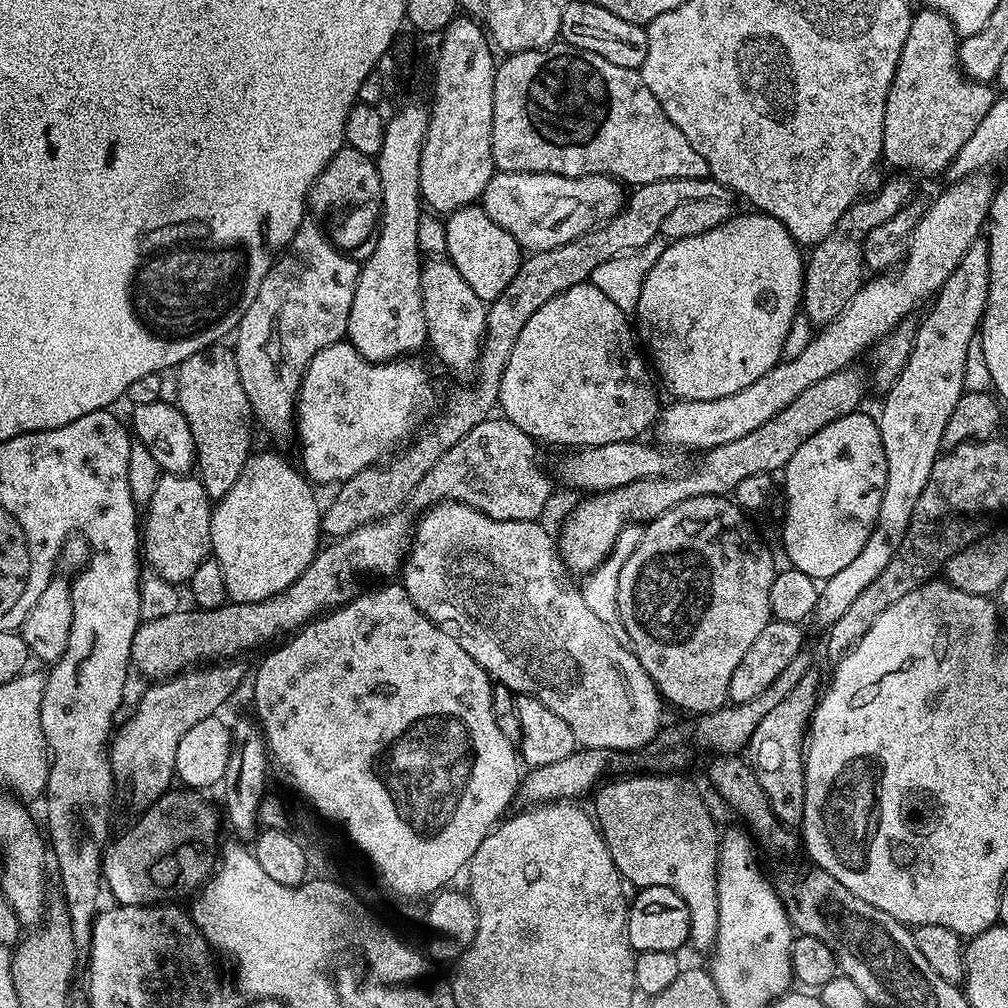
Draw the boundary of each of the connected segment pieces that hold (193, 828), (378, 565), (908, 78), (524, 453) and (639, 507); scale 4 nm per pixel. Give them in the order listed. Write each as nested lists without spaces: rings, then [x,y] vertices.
[[[169,790],[164,793],[164,796],[161,800],[155,800],[151,808],[143,809],[139,813],[140,821],[133,826],[129,832],[124,832],[120,837],[113,839],[111,843],[105,847],[104,854],[102,857],[102,880],[106,885],[106,892],[113,896],[113,901],[116,904],[155,904],[157,902],[176,902],[179,901],[179,896],[188,896],[191,897],[193,893],[197,891],[203,885],[204,881],[208,879],[210,873],[213,871],[214,865],[218,860],[217,844],[216,844],[216,835],[220,832],[220,824],[222,828],[222,816],[218,811],[216,813],[216,808],[212,804],[207,804],[203,800],[203,795],[197,794],[192,790]]]
[[[404,510],[391,512],[386,518],[325,543],[304,573],[277,596],[257,604],[226,602],[220,608],[202,608],[192,612],[178,610],[162,618],[144,620],[132,639],[135,671],[137,668],[142,675],[149,676],[149,681],[159,682],[209,662],[240,658],[243,652],[252,652],[263,644],[271,645],[301,631],[305,624],[333,612],[335,608],[349,604],[357,591],[356,584],[368,586],[379,576],[392,578],[395,572],[397,575],[401,571],[414,531],[413,517],[408,517],[406,513]]]
[[[921,7],[919,11],[913,15],[910,22],[910,34],[906,34],[906,42],[902,46],[902,54],[894,70],[894,78],[890,82],[884,111],[882,156],[885,161],[888,159],[896,170],[943,173],[970,138],[970,134],[978,130],[978,122],[986,118],[986,110],[990,110],[990,106],[996,101],[997,93],[992,84],[972,80],[961,70],[960,45],[950,18],[932,8]]]
[[[503,418],[478,422],[478,426],[474,426],[466,438],[454,442],[454,446],[434,462],[426,478],[418,482],[411,507],[427,510],[434,504],[452,500],[456,504],[468,504],[495,520],[539,521],[552,496],[552,480],[540,469],[540,452],[536,448],[539,448],[537,441],[518,430],[514,422]]]
[[[852,366],[846,367],[840,372],[830,374],[830,378],[822,378],[822,382],[810,386],[810,390],[802,390],[802,394],[798,398],[794,398],[794,402],[790,402],[790,406],[786,406],[778,414],[774,414],[774,418],[770,418],[770,422],[762,422],[762,426],[758,426],[758,430],[750,430],[750,434],[745,434],[734,442],[726,442],[726,446],[707,449],[705,456],[708,457],[697,468],[690,469],[685,476],[673,474],[659,476],[653,480],[639,480],[630,482],[621,488],[611,488],[609,492],[598,492],[584,498],[584,501],[569,514],[568,521],[561,526],[560,536],[558,532],[558,547],[565,568],[572,574],[593,572],[612,552],[617,534],[627,525],[633,522],[657,520],[659,516],[666,514],[666,510],[678,506],[678,502],[686,502],[695,496],[728,496],[734,492],[743,479],[764,473],[776,474],[787,468],[790,458],[794,458],[794,450],[798,450],[798,446],[802,446],[802,442],[806,438],[818,434],[818,430],[822,430],[822,426],[857,411],[863,405],[860,403],[864,400],[864,380],[854,369],[855,367]]]

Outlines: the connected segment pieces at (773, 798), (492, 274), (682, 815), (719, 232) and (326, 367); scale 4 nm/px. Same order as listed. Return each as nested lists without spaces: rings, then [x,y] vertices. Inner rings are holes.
[[[813,670],[802,674],[798,686],[794,686],[794,690],[790,690],[790,695],[779,706],[774,706],[774,710],[770,710],[770,714],[766,714],[766,718],[762,718],[762,722],[758,722],[758,730],[754,730],[746,749],[746,759],[756,769],[758,786],[762,786],[762,790],[766,794],[766,798],[772,803],[772,809],[777,818],[780,819],[780,823],[789,826],[800,826],[804,822],[804,795],[806,794],[804,749],[808,726],[812,723],[816,701],[822,692],[822,680],[820,684],[818,672]]]
[[[479,203],[468,204],[460,208],[457,212],[451,213],[444,224],[444,248],[447,259],[451,260],[458,274],[466,278],[466,283],[470,285],[470,290],[478,294],[478,298],[485,302],[491,302],[514,282],[514,274],[518,274],[522,259],[522,249],[517,240]]]
[[[624,774],[601,783],[595,789],[595,796],[594,819],[610,850],[610,858],[614,858],[620,879],[631,887],[633,884],[636,890],[650,886],[666,886],[674,890],[674,894],[686,902],[686,910],[690,910],[688,944],[704,954],[711,953],[718,930],[718,854],[721,833],[716,832],[712,812],[704,805],[699,790],[684,774]]]
[[[747,211],[741,216],[739,214],[729,216],[726,222],[714,226],[714,230],[706,230],[702,234],[694,234],[690,238],[671,241],[668,249],[662,254],[662,258],[658,258],[658,262],[654,262],[654,266],[642,282],[642,296],[638,298],[638,306],[634,313],[634,320],[637,320],[635,323],[638,325],[638,336],[643,343],[644,340],[648,343],[649,353],[647,352],[647,355],[658,376],[658,371],[660,371],[659,379],[662,384],[662,379],[664,379],[665,386],[673,392],[671,394],[673,397],[682,400],[726,398],[726,394],[738,394],[738,390],[750,386],[750,382],[758,382],[758,378],[762,378],[762,374],[766,374],[781,361],[783,343],[790,332],[792,321],[797,317],[798,307],[802,302],[806,260],[802,255],[801,245],[797,244],[795,238],[788,233],[786,226],[782,226],[782,222],[778,222],[778,218],[768,216],[764,212]]]
[[[347,342],[331,344],[314,354],[300,385],[302,403],[298,408],[298,436],[300,432],[305,456],[302,470],[311,483],[336,486],[362,470],[379,465],[413,435],[416,419],[427,417],[437,407],[436,388],[423,362],[416,359],[420,358],[397,358],[376,363],[358,354],[358,350]]]

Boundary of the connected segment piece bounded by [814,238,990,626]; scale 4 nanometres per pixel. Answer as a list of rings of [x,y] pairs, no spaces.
[[[977,238],[970,243],[962,260],[954,266],[950,278],[931,301],[932,309],[924,316],[920,329],[912,337],[912,353],[904,363],[904,369],[896,375],[896,381],[887,389],[884,405],[880,408],[878,423],[882,434],[882,446],[886,450],[886,490],[882,490],[882,506],[878,506],[878,518],[866,546],[838,574],[823,581],[818,606],[814,613],[815,623],[830,626],[846,614],[854,598],[886,570],[890,558],[898,551],[898,545],[910,526],[910,514],[930,470],[942,454],[942,430],[958,406],[958,398],[965,393],[963,376],[966,374],[967,351],[970,340],[978,333],[984,318],[984,307],[990,290],[990,250],[987,239]]]

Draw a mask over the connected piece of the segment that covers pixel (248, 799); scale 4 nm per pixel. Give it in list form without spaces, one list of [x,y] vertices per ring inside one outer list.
[[[240,720],[237,724],[231,725],[232,749],[230,750],[230,762],[226,762],[226,774],[222,781],[224,788],[224,808],[226,813],[226,824],[232,827],[231,835],[241,842],[255,841],[258,835],[258,813],[262,798],[269,791],[268,788],[268,764],[270,768],[270,757],[268,755],[268,745],[264,742],[264,733],[260,726],[253,720]]]

